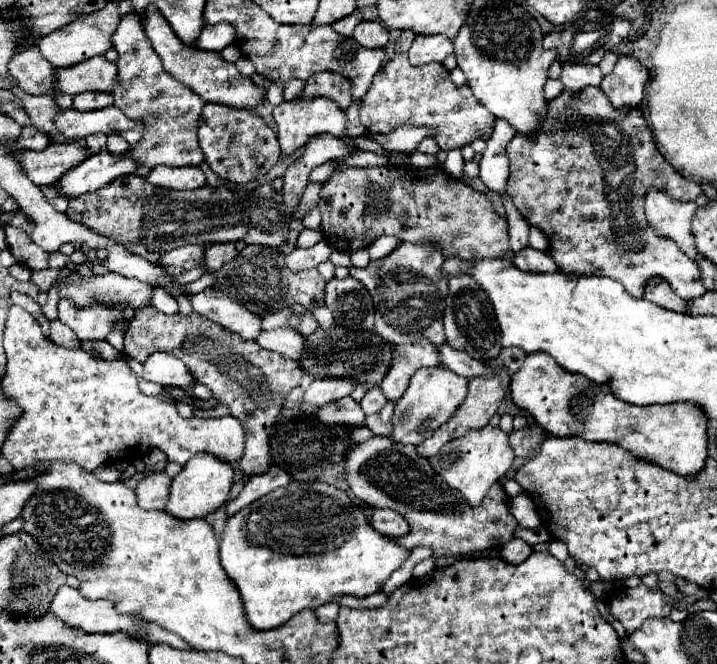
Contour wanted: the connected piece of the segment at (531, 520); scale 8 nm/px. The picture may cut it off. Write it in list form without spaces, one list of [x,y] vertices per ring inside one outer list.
[[[516,495],[510,499],[510,513],[516,517],[520,527],[534,529],[540,525],[540,517],[536,513],[536,507],[532,505],[532,499],[528,495]]]

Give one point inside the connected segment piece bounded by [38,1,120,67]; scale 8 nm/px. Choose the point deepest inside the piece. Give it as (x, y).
(89, 36)

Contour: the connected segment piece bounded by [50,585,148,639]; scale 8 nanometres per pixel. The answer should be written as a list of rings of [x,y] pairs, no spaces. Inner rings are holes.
[[[62,585],[58,589],[58,593],[54,595],[54,601],[50,605],[50,611],[62,619],[68,627],[74,627],[74,629],[82,629],[86,633],[104,633],[104,635],[110,635],[110,633],[116,633],[116,631],[122,631],[126,633],[128,637],[132,639],[142,639],[142,633],[138,633],[138,627],[148,623],[146,619],[142,619],[140,615],[128,615],[128,613],[120,613],[114,609],[114,605],[110,601],[104,601],[104,599],[84,599],[82,593],[74,587],[68,587],[68,585]]]

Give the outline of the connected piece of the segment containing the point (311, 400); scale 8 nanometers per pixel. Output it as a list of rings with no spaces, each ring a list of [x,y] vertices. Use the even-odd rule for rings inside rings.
[[[314,379],[312,385],[304,391],[302,401],[310,407],[324,407],[336,399],[342,399],[346,395],[350,395],[354,391],[356,383],[342,379],[342,381],[334,381],[334,379]]]

